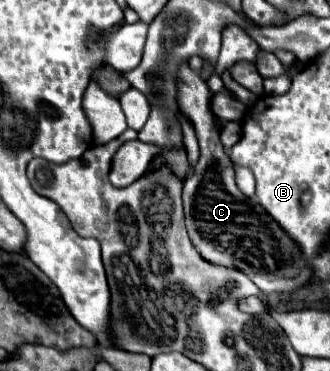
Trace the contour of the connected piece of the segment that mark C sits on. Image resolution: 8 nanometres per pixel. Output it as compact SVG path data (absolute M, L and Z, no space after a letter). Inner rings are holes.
M189 62L181 64L177 70L177 102L179 110L193 122L201 150L193 174L183 184L185 226L191 244L205 262L243 272L267 296L295 290L309 280L311 270L305 266L293 240L287 240L289 236L277 228L277 222L273 222L273 218L257 202L243 196L237 188L235 166L221 146L217 116L209 106L211 98L213 94L207 84L195 70L191 70Z

